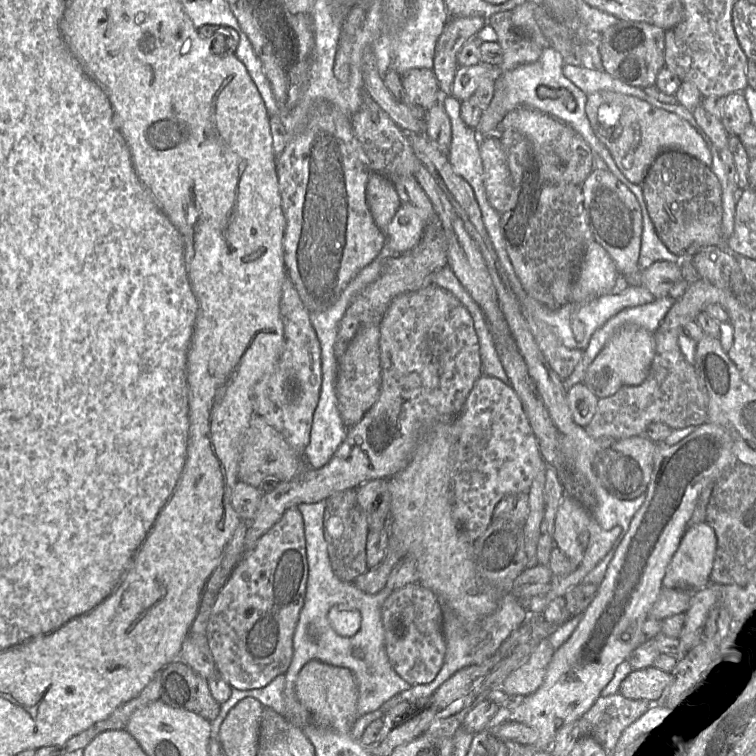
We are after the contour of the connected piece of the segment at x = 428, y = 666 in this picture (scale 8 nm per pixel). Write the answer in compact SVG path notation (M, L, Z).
M419 583L394 590L382 605L382 623L386 652L397 674L411 686L432 682L446 653L443 606L437 595Z

